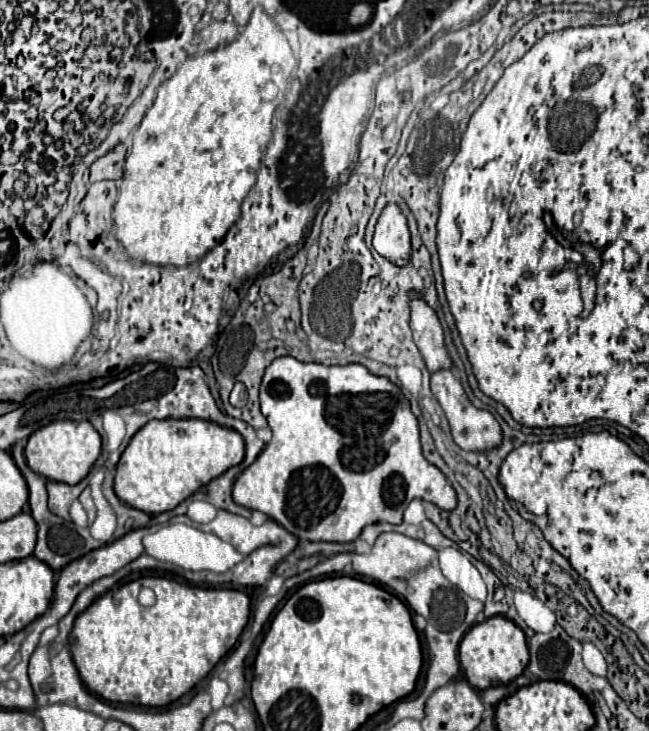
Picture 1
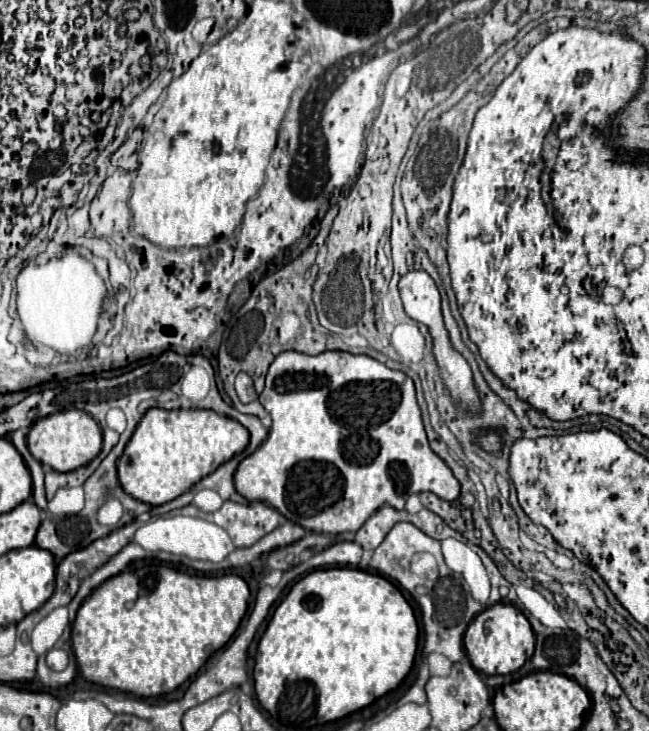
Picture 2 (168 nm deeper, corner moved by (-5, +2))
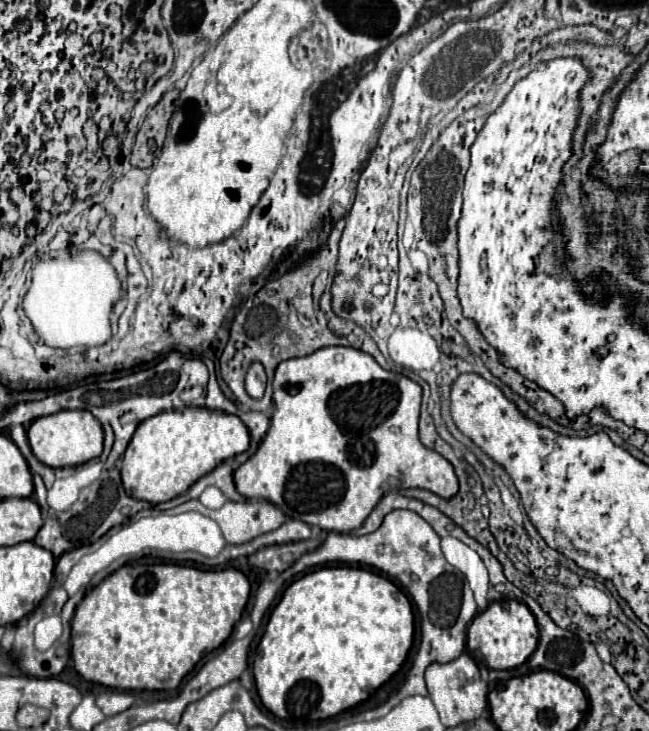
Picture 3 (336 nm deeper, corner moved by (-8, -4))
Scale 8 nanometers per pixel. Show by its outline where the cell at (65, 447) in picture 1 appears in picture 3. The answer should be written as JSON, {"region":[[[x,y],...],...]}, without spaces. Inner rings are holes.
{"region":[[[59,411],[47,417],[39,417],[29,427],[29,443],[35,457],[49,467],[77,467],[103,451],[101,423],[89,411]]]}

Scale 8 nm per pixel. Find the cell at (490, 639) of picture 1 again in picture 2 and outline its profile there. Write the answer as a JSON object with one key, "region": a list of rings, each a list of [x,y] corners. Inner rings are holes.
{"region":[[[494,603],[474,617],[464,635],[464,649],[470,663],[484,675],[506,675],[524,665],[534,653],[534,631],[530,621],[512,603]]]}

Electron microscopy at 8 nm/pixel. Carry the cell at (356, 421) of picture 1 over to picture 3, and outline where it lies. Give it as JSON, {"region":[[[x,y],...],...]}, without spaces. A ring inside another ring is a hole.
{"region":[[[325,347],[319,349],[307,357],[295,357],[295,359],[287,359],[281,361],[277,371],[275,371],[275,379],[273,379],[273,417],[271,417],[271,427],[267,431],[267,435],[263,437],[257,453],[247,459],[237,471],[235,471],[235,487],[237,491],[245,497],[245,499],[265,499],[271,501],[273,505],[281,507],[281,511],[297,521],[303,521],[307,525],[317,525],[325,531],[335,531],[335,533],[353,533],[357,531],[357,527],[361,527],[365,523],[365,519],[369,517],[369,511],[373,511],[373,507],[381,501],[381,497],[393,489],[411,489],[411,487],[419,487],[419,489],[427,489],[435,495],[441,495],[443,499],[451,499],[453,495],[457,495],[457,487],[459,481],[455,477],[453,465],[441,457],[437,451],[427,449],[421,441],[419,441],[419,431],[417,431],[417,423],[419,423],[419,407],[421,407],[421,387],[411,381],[405,375],[397,375],[393,371],[385,371],[371,355],[357,351],[353,347]]]}

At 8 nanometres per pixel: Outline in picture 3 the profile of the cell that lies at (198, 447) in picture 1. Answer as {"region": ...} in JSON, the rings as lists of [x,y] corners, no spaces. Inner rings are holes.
{"region":[[[185,407],[183,411],[165,411],[141,421],[119,470],[129,497],[159,505],[179,497],[219,463],[247,449],[249,431],[237,415],[205,407]]]}

